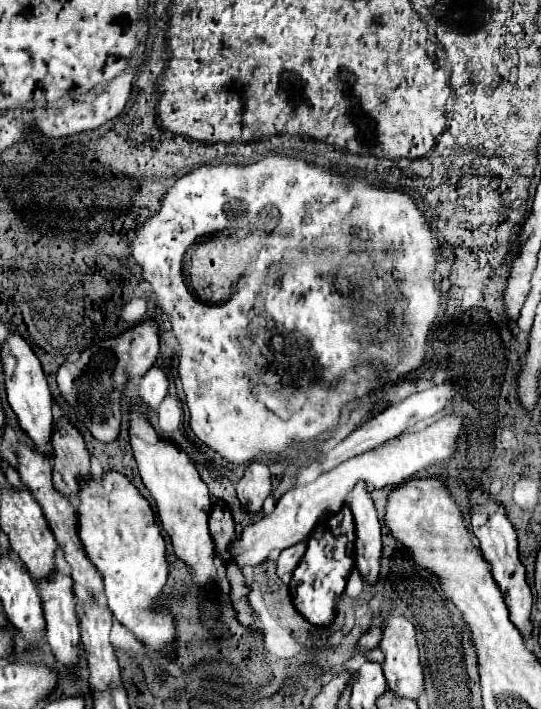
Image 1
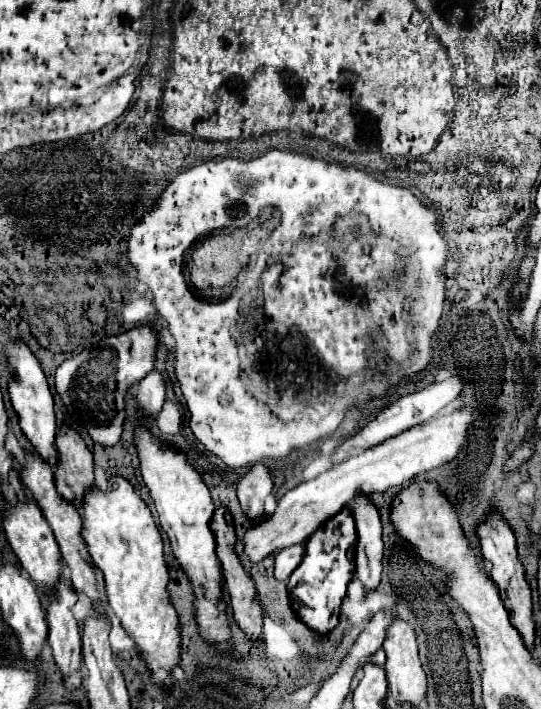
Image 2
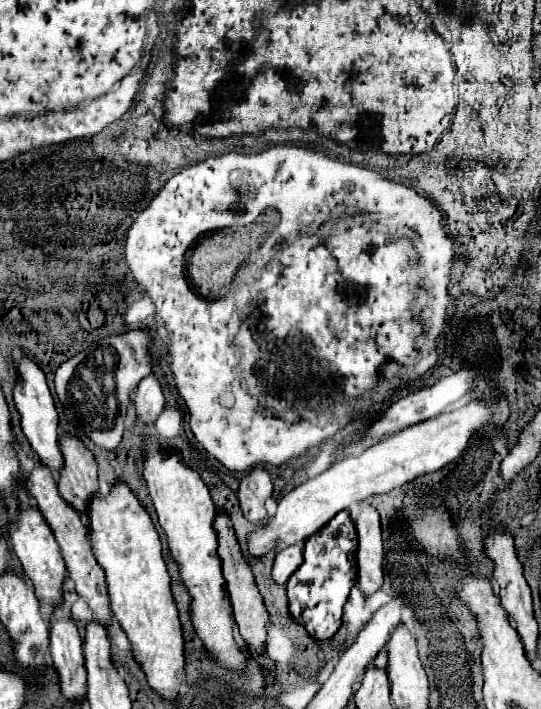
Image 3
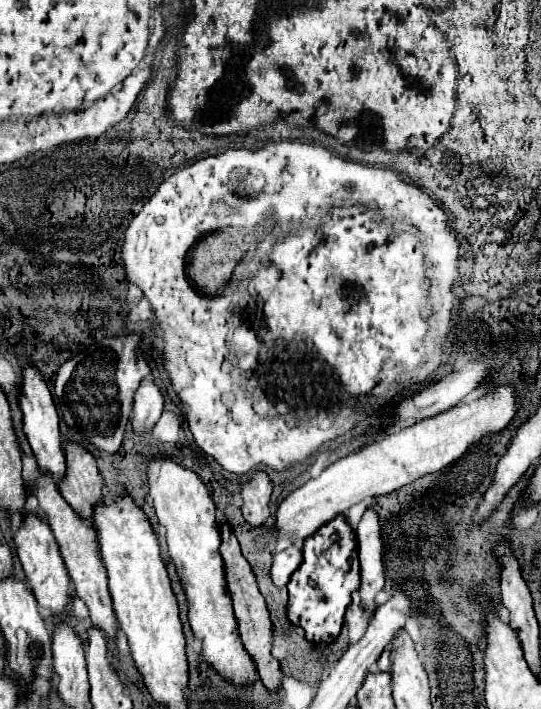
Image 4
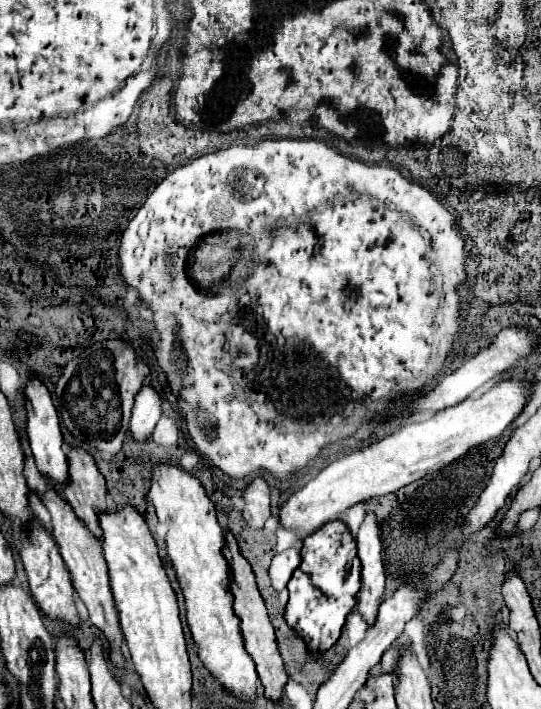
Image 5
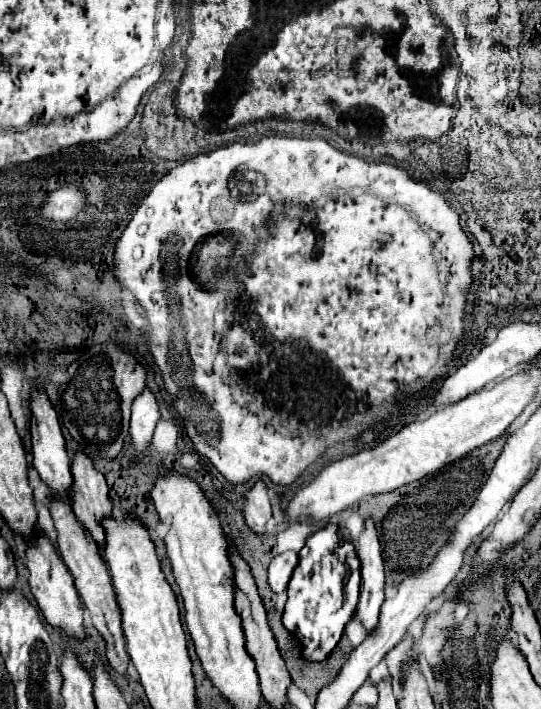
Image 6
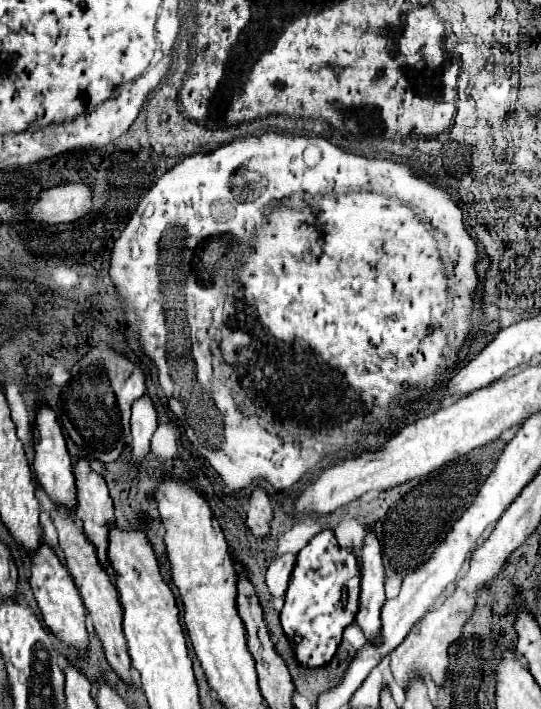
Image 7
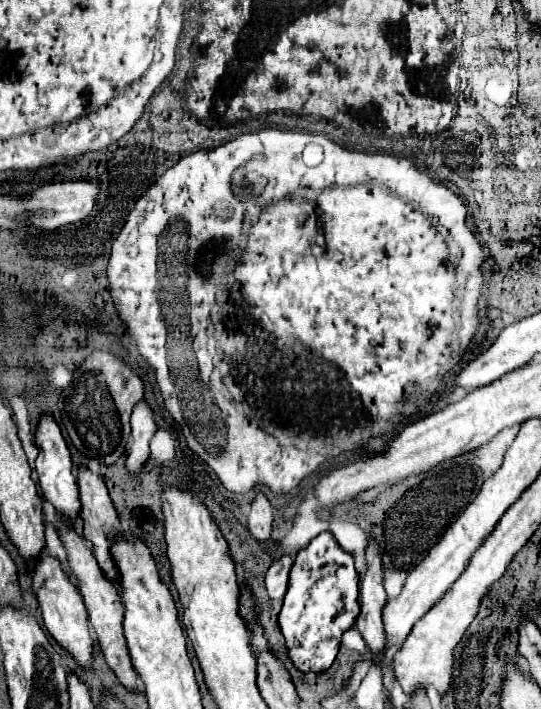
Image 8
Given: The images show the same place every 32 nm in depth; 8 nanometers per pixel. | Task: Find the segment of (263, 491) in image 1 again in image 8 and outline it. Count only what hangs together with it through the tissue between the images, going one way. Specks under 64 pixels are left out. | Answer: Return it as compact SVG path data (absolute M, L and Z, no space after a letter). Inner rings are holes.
M258 494L256 500L252 502L250 514L248 514L248 530L252 532L252 536L258 542L268 542L270 540L272 518L274 518L274 510L272 510L270 502L266 500L264 494Z

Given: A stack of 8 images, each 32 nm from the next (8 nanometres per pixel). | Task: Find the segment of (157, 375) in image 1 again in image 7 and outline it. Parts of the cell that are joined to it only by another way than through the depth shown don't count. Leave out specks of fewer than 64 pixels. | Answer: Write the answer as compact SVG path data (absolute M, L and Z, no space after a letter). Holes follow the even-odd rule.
M142 396L132 406L132 466L138 466L150 452L150 438L156 426L156 408L148 396Z

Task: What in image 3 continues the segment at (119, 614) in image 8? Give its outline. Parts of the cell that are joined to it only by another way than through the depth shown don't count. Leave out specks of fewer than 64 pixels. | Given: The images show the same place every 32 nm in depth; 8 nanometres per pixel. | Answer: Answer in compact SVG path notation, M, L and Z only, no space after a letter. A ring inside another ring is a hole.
M36 464L36 468L32 470L30 478L26 480L26 488L38 500L38 508L44 514L46 522L50 524L50 528L52 528L58 544L60 544L60 552L62 552L62 558L66 562L68 574L70 574L70 578L74 582L76 594L86 598L86 602L88 602L88 606L92 610L92 620L104 624L106 628L110 628L112 612L110 612L110 604L108 604L106 576L104 576L104 570L100 568L100 564L96 564L96 558L92 556L88 526L84 526L82 516L58 494L58 488L56 488L56 482L54 482L54 474L46 466Z

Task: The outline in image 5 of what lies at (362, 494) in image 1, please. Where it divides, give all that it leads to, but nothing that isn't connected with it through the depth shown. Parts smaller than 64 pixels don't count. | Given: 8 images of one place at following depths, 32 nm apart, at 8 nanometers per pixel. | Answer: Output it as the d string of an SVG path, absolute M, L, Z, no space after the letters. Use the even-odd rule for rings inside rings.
M366 514L358 532L358 558L362 562L362 588L358 594L358 614L368 626L376 622L380 598L384 594L384 562L382 544L378 538L378 524L374 514Z

